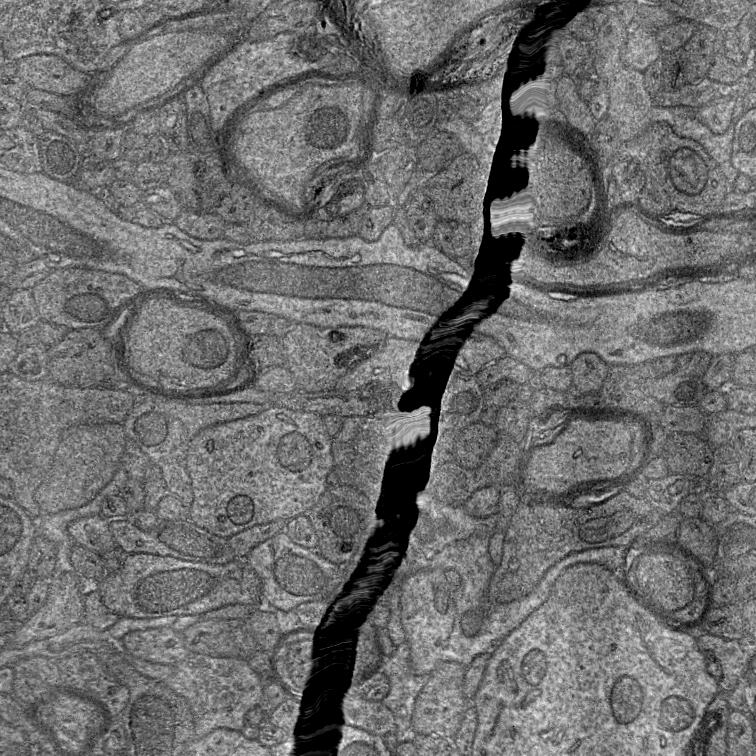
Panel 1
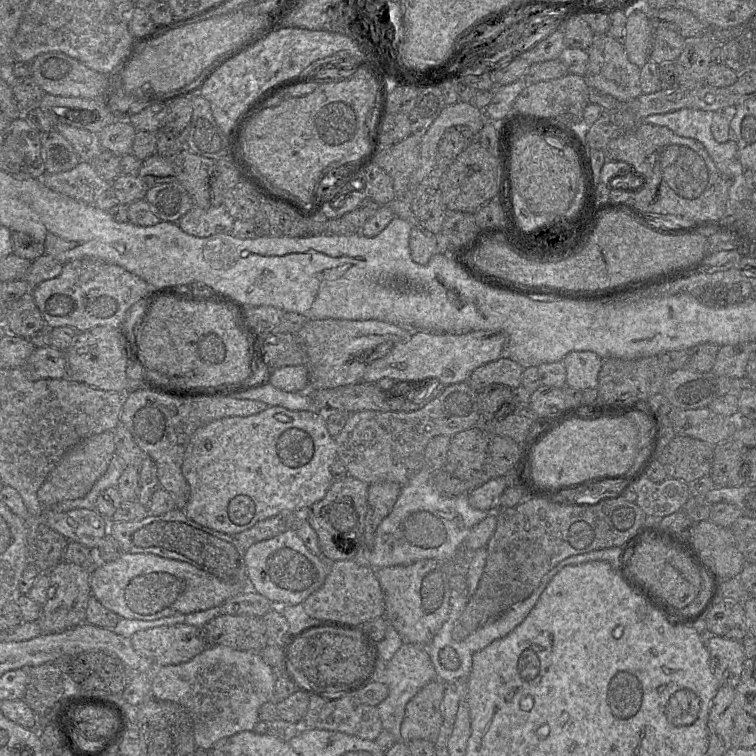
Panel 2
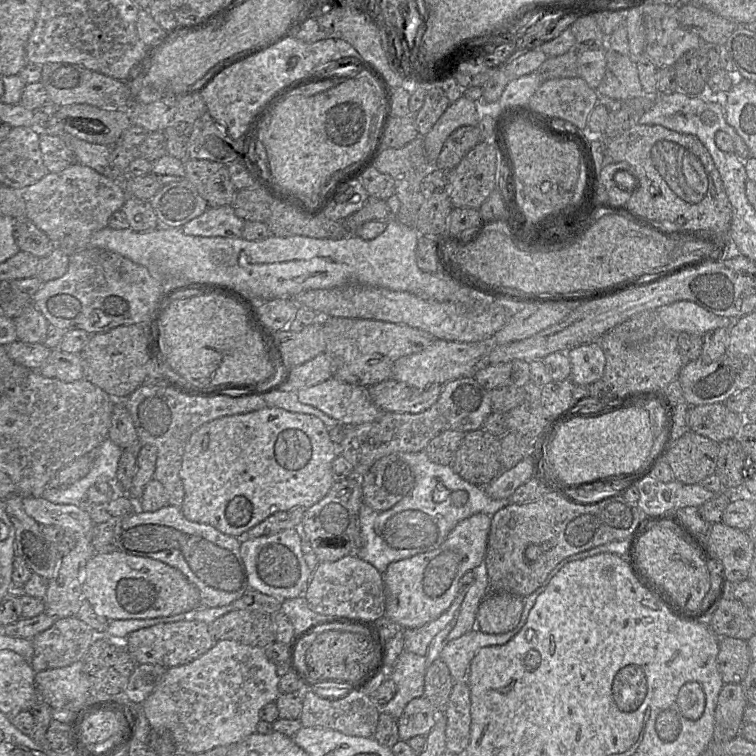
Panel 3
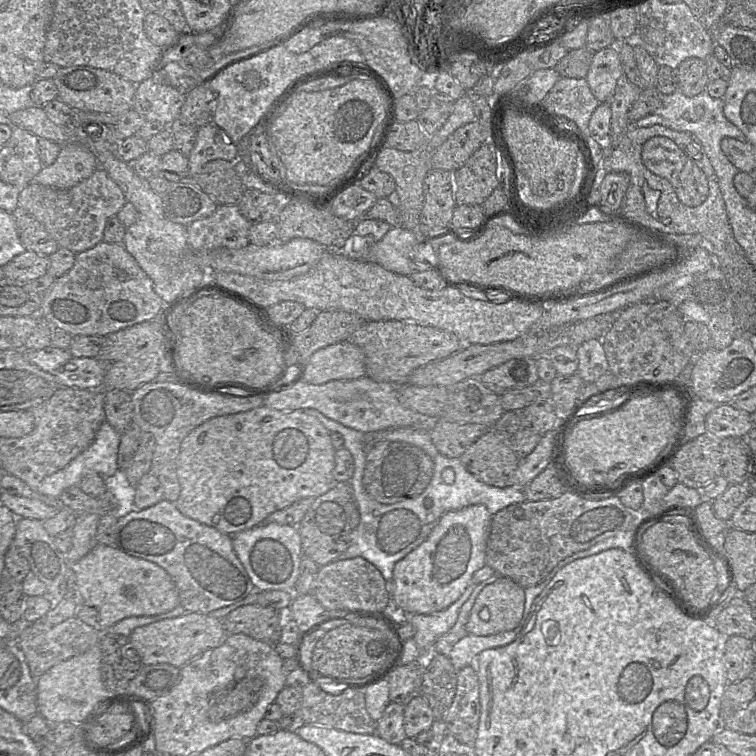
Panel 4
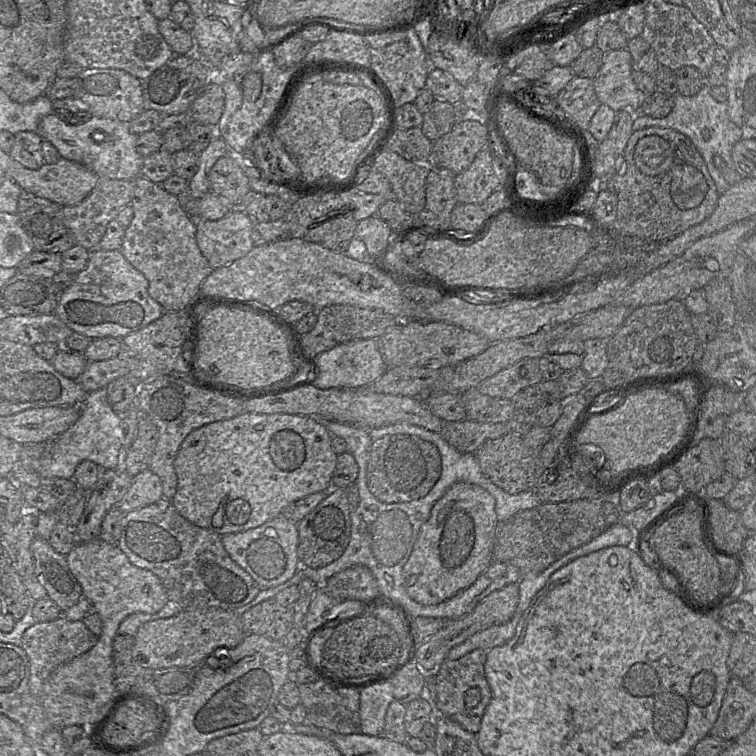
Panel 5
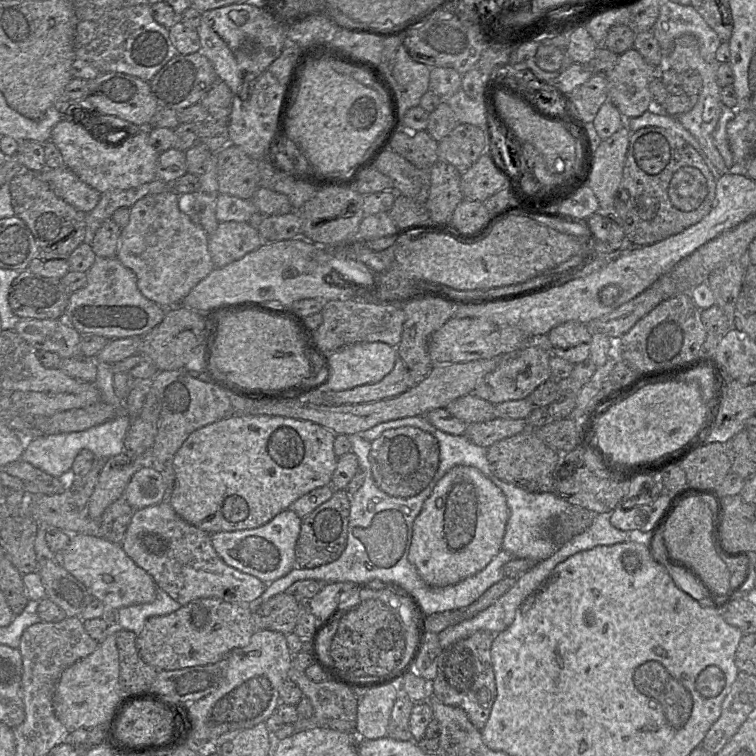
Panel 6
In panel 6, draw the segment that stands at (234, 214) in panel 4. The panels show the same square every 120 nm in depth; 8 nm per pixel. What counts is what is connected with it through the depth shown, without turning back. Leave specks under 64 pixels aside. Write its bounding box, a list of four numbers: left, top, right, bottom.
[208,222,262,267]

